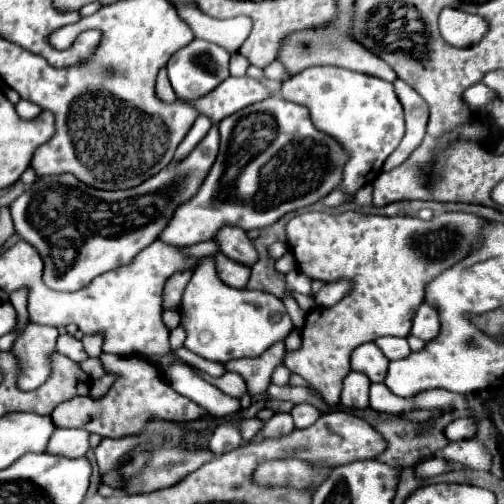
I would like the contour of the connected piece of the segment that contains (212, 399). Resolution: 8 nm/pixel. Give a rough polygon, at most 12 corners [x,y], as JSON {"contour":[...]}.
{"contour":[[172,364],[164,378],[210,416],[240,412],[240,400],[196,376]]}

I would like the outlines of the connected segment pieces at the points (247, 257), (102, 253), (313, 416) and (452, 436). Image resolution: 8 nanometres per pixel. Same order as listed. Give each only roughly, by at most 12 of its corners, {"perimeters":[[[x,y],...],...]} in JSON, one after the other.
{"perimeters":[[[222,226],[214,242],[226,258],[254,264],[256,250],[246,232]],[[214,124],[180,164],[98,190],[38,176],[10,206],[74,292],[128,264],[190,200],[219,152]],[[308,402],[296,404],[290,414],[296,428],[310,428],[322,416]],[[458,418],[444,428],[450,442],[476,434],[472,418]]]}

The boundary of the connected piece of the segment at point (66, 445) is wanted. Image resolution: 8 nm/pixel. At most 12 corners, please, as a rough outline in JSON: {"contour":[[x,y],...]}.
{"contour":[[56,428],[46,454],[82,458],[90,448],[80,428]]}

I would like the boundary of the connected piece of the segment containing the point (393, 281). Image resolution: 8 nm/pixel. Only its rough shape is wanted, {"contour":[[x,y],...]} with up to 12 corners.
{"contour":[[358,212],[286,226],[314,308],[284,364],[338,406],[350,354],[408,336],[424,284],[486,224]]}

